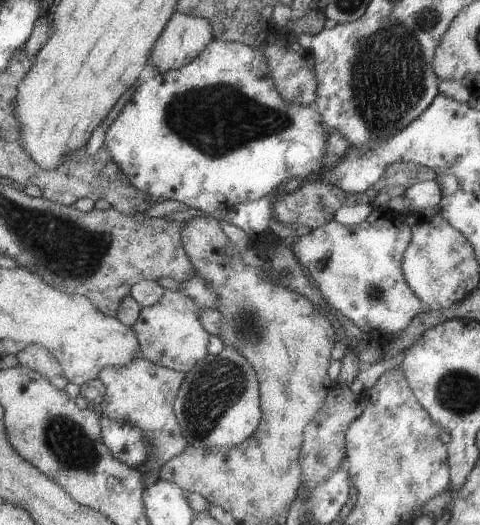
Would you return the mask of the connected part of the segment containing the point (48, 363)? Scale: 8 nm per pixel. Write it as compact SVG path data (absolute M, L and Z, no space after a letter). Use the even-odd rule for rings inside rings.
M27 344L25 348L16 353L16 357L19 366L40 373L57 389L63 389L67 385L68 381L63 375L62 366L51 355L50 350L45 349L43 345Z

